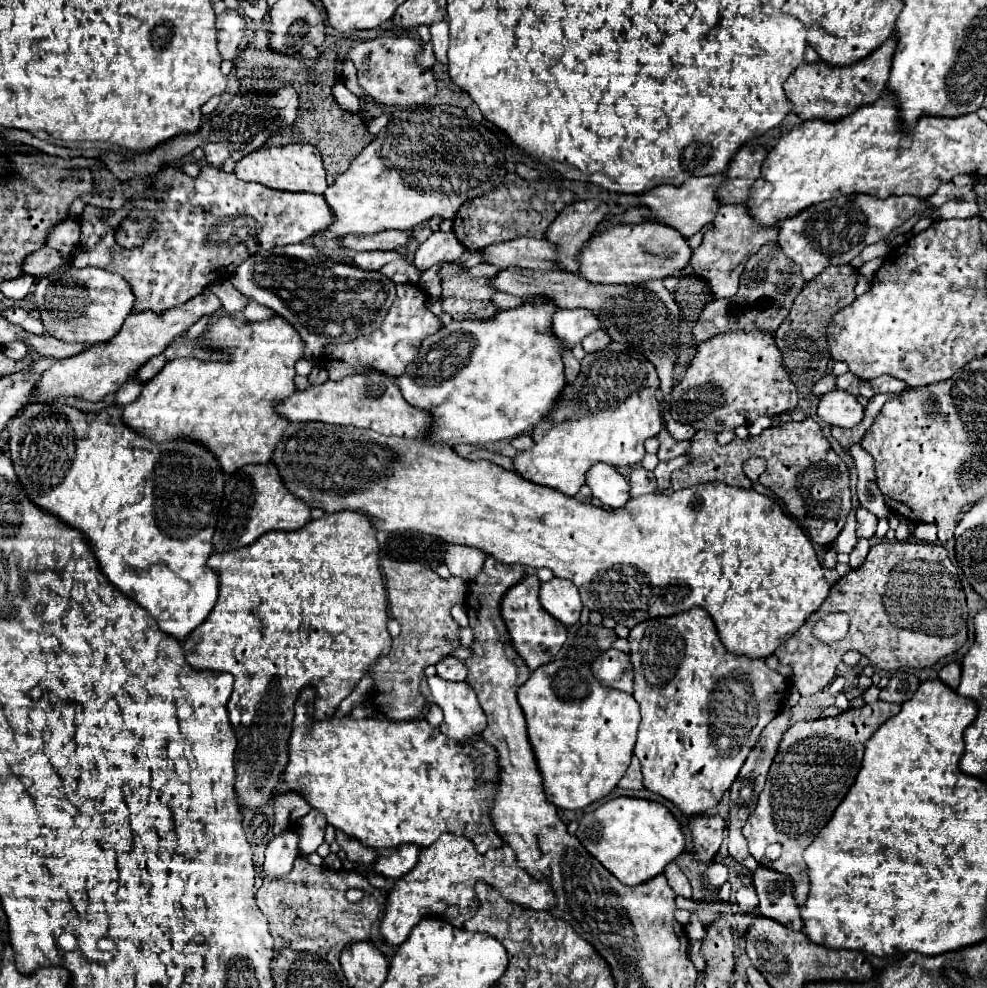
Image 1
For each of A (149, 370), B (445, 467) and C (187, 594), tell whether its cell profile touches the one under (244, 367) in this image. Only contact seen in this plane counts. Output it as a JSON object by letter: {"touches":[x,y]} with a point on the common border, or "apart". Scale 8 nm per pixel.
{"A":{"touches":[156,373]},"B":{"touches":[278,442]},"C":{"touches":[172,439]}}

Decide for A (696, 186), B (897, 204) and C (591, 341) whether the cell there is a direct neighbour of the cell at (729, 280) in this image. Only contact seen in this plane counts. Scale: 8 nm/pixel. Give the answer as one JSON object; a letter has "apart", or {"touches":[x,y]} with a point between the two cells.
{"A":{"touches":[716,213]},"B":{"touches":[777,234]},"C":"apart"}

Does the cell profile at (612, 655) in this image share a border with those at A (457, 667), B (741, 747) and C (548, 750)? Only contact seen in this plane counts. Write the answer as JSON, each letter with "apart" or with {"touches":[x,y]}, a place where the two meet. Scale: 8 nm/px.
{"A":"apart","B":{"touches":[632,670]},"C":{"touches":[605,684]}}

